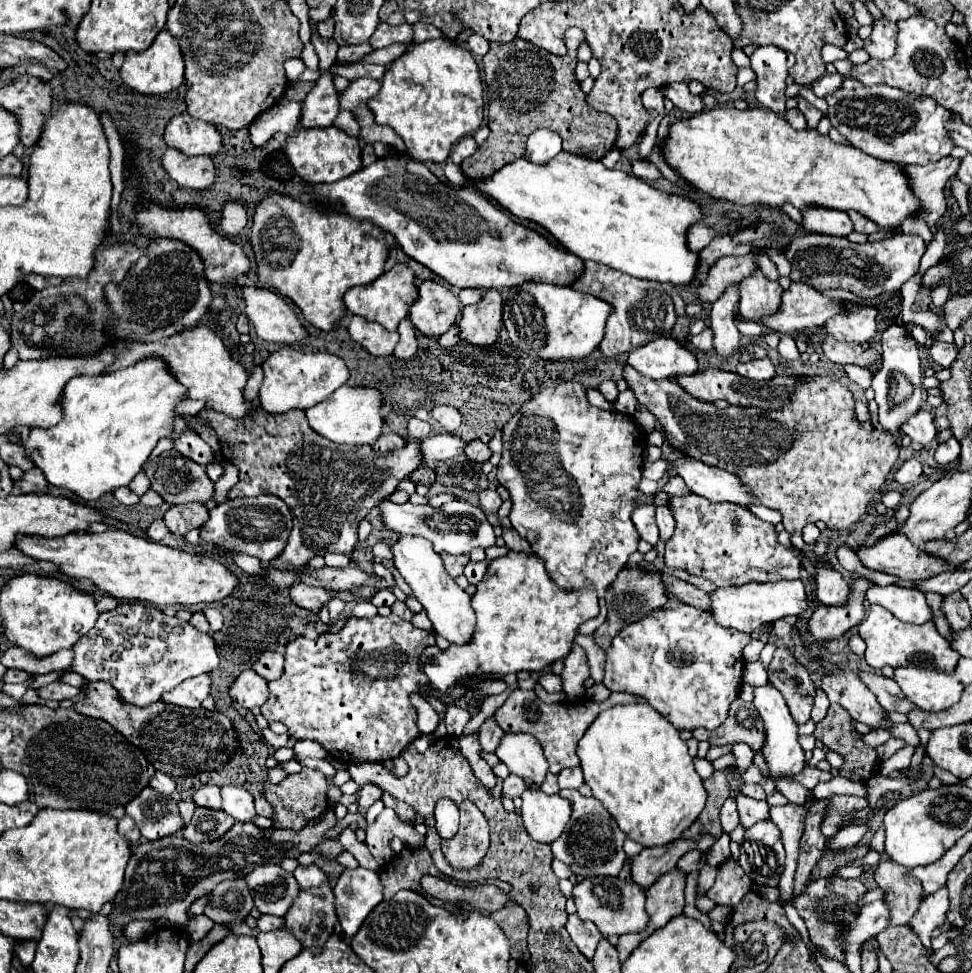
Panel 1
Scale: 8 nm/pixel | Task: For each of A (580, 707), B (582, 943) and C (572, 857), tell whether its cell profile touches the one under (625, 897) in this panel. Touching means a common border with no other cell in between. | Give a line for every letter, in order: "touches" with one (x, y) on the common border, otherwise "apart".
A: apart
B: touches (592, 923)
C: touches (600, 876)

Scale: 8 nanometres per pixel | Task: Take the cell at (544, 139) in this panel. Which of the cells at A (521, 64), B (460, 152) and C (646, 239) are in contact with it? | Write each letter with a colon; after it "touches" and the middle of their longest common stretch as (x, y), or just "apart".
A: touches (548, 129)
B: apart
C: touches (541, 163)

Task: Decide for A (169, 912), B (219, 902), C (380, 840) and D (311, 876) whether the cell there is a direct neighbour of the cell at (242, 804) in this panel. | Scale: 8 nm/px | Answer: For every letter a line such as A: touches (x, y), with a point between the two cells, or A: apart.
A: touches (244, 821)
B: apart
C: apart
D: apart

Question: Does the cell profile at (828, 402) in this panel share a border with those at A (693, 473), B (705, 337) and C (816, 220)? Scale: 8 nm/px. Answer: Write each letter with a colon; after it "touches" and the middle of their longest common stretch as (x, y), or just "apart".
A: touches (726, 471)
B: apart
C: apart

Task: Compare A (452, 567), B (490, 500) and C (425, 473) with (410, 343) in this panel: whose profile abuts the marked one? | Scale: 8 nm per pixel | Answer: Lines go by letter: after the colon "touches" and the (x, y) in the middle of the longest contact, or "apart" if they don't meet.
A: apart
B: apart
C: apart

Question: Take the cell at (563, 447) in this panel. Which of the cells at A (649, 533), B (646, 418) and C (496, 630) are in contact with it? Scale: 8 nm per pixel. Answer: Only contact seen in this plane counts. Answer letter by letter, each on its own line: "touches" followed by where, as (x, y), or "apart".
A: touches (632, 520)
B: touches (638, 426)
C: touches (571, 588)

